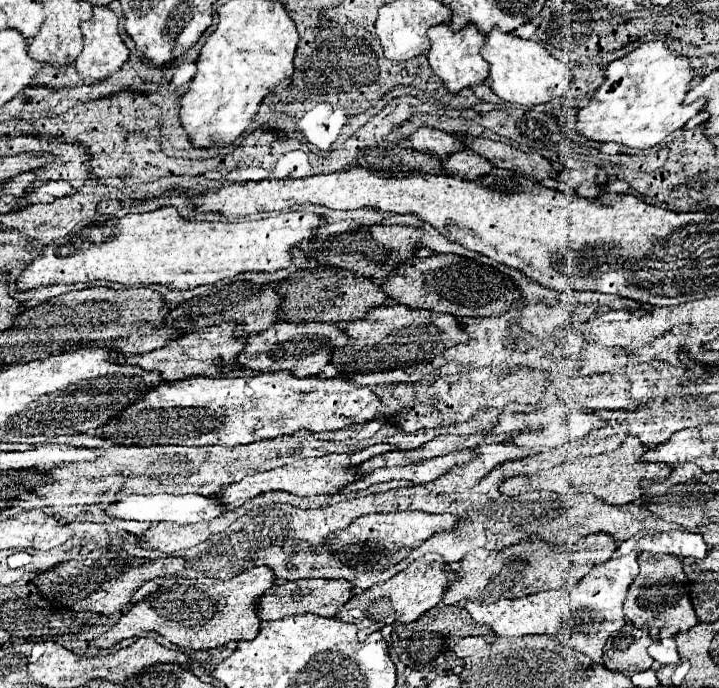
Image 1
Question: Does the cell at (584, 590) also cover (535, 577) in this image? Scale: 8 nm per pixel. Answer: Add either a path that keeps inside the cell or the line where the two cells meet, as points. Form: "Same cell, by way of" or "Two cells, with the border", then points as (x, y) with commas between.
Two cells, with the border (463, 605), (466, 600), (476, 600), (476, 602), (482, 604), (491, 604), (501, 599), (522, 599), (535, 593), (562, 587)

